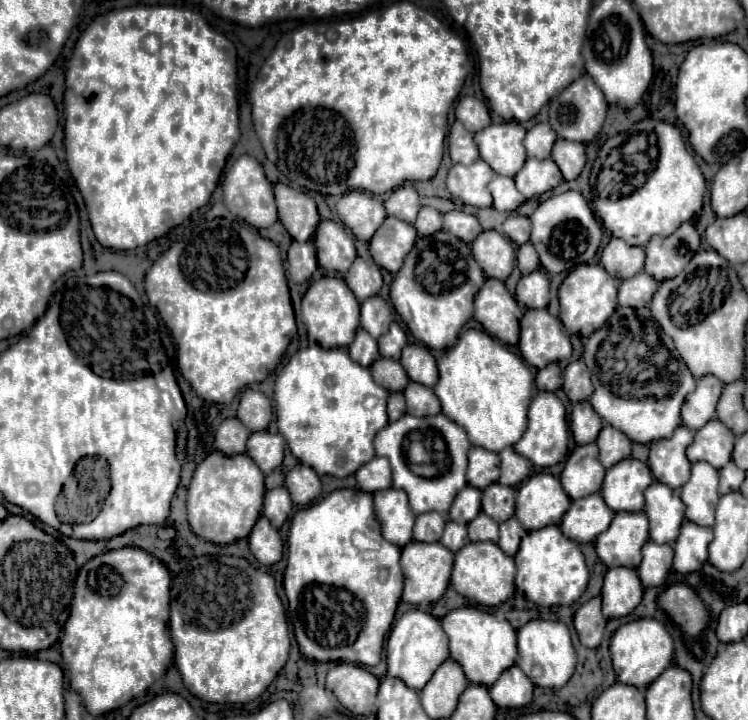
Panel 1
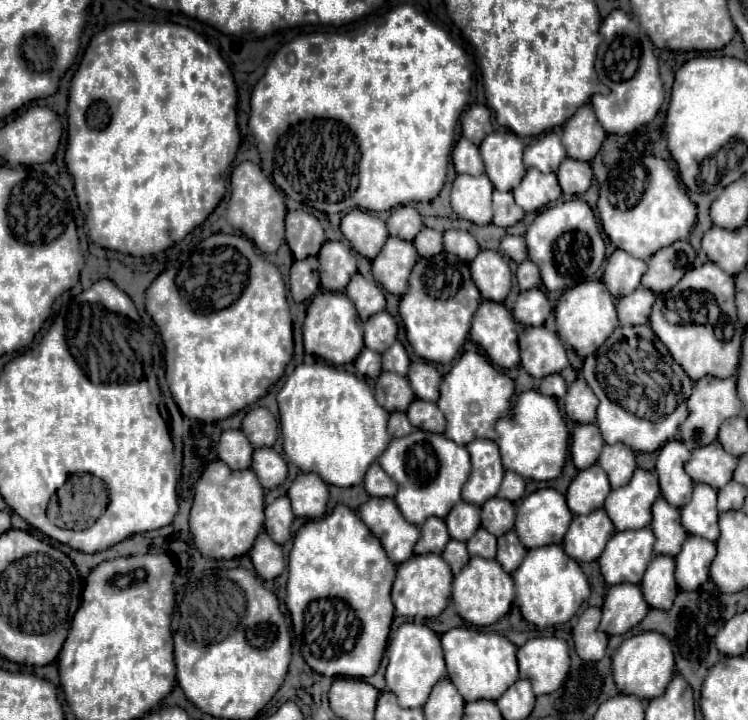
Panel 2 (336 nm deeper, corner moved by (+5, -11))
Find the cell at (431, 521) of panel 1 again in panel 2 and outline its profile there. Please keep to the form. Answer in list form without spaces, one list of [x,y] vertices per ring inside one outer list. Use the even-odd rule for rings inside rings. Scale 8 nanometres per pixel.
[[[426,519],[426,523],[420,527],[422,535],[414,547],[414,553],[442,553],[446,543],[450,541],[448,529],[444,519]]]

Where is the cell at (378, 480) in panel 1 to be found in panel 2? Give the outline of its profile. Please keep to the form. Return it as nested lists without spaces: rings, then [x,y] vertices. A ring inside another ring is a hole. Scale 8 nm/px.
[[[372,463],[372,467],[366,471],[364,489],[370,497],[394,497],[396,495],[396,483],[392,481],[390,475],[382,471],[378,463]]]

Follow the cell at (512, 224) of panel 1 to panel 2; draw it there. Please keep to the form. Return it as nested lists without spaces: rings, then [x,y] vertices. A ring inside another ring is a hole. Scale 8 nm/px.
[[[506,235],[500,241],[500,251],[504,255],[508,255],[512,261],[522,263],[528,255],[526,255],[526,241],[522,235]]]

